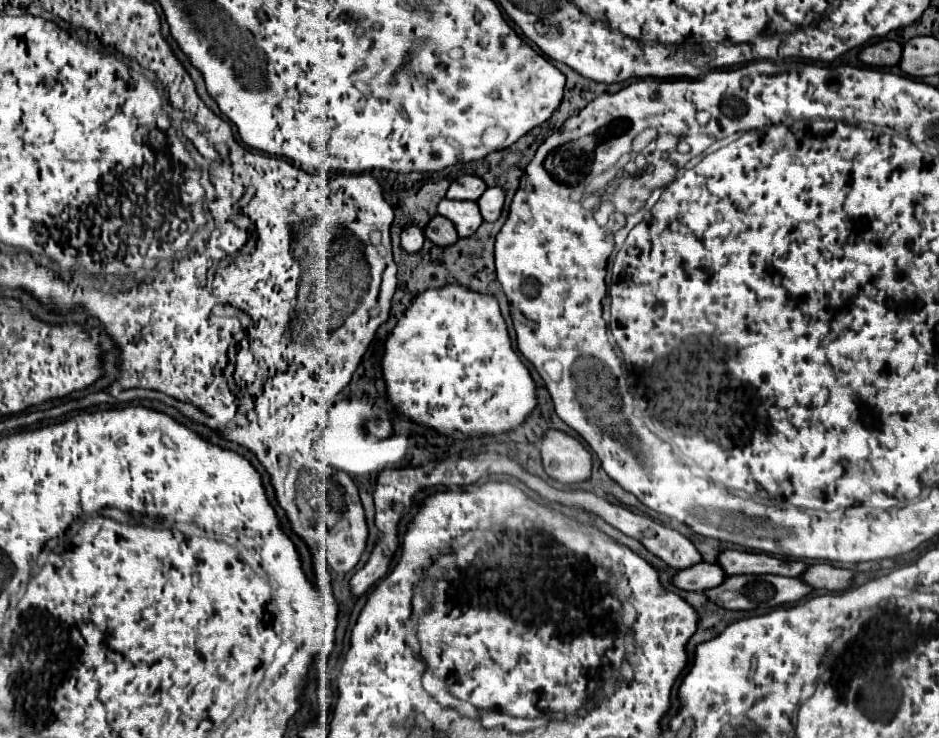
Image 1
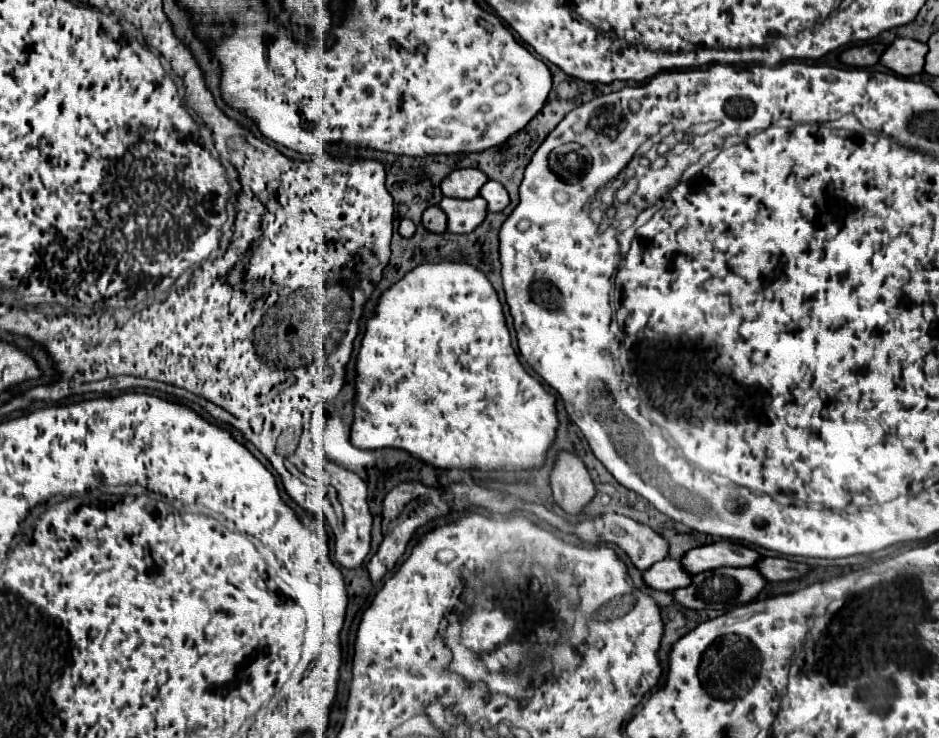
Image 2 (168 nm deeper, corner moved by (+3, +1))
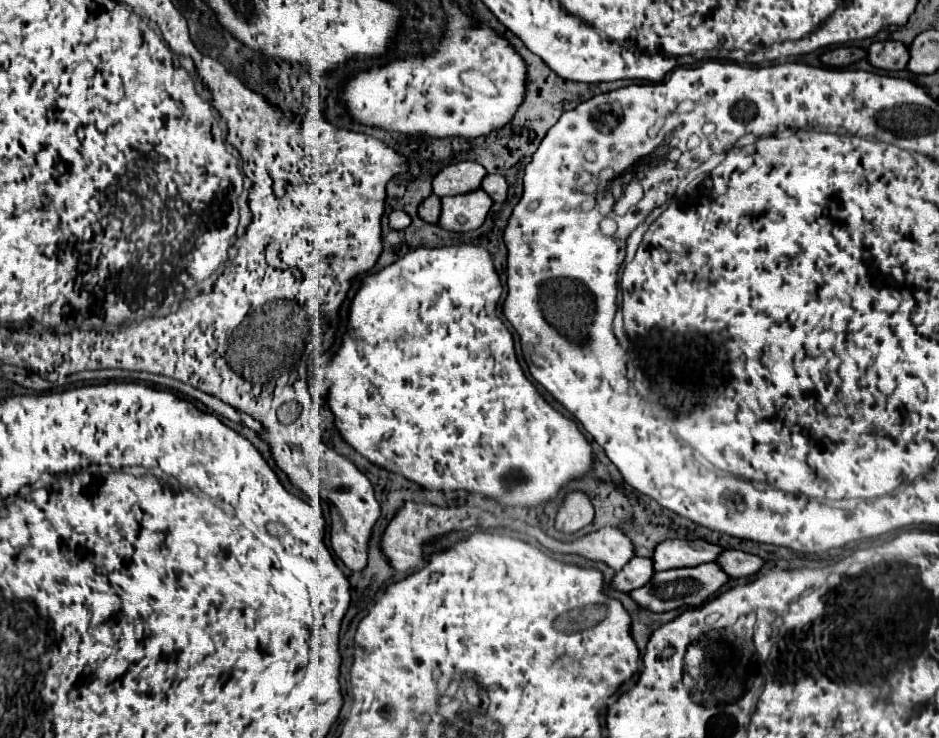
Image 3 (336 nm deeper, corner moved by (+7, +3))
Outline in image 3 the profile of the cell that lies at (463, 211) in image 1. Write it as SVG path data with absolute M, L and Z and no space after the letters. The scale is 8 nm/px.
M472 190L470 194L446 196L442 198L442 214L438 224L450 232L470 232L484 224L490 208L492 198L482 190Z

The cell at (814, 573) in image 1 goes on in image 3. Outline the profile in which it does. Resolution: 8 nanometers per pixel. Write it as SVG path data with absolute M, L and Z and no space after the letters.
M724 550L716 564L730 576L730 578L740 578L740 576L752 576L760 570L762 560L754 554L746 554L742 550Z

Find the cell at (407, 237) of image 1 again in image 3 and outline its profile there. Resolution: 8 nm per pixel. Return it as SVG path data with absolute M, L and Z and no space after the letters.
M392 210L390 212L390 228L404 230L406 226L410 226L410 216L404 210Z

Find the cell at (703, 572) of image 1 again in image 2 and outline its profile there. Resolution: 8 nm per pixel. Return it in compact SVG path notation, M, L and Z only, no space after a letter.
M672 558L656 562L654 568L648 568L644 572L644 582L650 588L666 590L666 592L678 590L678 588L690 584L690 580L692 580L692 574L686 572L686 568L682 568L680 560L672 560Z

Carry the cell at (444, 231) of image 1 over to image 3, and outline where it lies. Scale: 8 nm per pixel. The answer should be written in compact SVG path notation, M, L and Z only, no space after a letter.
M428 196L420 206L418 206L418 216L426 222L436 224L440 218L440 198L438 196Z

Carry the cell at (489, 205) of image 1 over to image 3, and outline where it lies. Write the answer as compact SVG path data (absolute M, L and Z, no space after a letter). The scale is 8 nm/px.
M488 174L488 176L482 180L482 188L488 192L488 196L490 196L494 202L504 202L504 200L506 200L508 184L506 184L506 180L504 180L500 174Z

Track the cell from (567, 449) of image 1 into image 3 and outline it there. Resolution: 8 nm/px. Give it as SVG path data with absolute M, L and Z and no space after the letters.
M572 492L566 496L562 508L556 516L556 530L564 534L574 534L588 526L594 518L594 508L584 492Z

